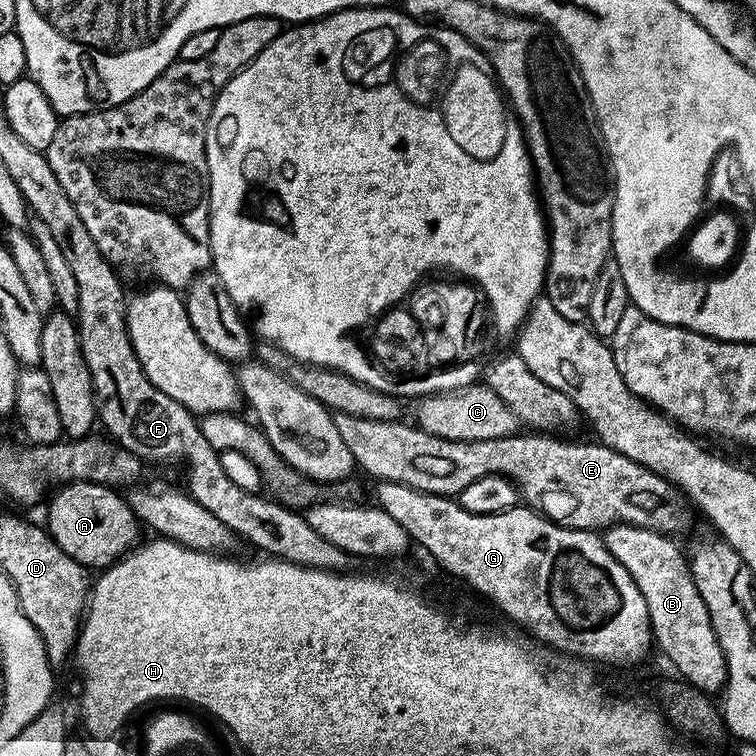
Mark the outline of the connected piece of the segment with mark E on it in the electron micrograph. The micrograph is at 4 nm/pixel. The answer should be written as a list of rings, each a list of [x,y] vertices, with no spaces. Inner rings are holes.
[[[344,413],[337,415],[335,419],[338,434],[342,434],[350,454],[356,459],[357,469],[365,468],[370,475],[376,476],[377,481],[405,484],[416,492],[428,493],[432,498],[452,498],[480,478],[503,476],[511,480],[528,506],[564,528],[597,531],[606,530],[614,524],[628,524],[672,536],[688,522],[688,512],[682,504],[681,493],[668,480],[599,442],[562,442],[553,435],[537,432],[517,432],[506,438],[462,442],[438,438],[411,423],[408,425],[397,421],[372,421],[370,418]]]

